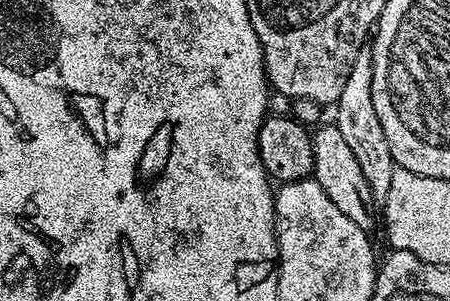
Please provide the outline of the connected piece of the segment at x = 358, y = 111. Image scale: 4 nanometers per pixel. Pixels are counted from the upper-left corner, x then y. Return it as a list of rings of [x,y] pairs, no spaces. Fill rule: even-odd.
[[[365,44],[359,51],[358,58],[354,60],[353,69],[350,70],[350,77],[346,78],[345,89],[339,95],[334,108],[336,128],[341,131],[342,139],[350,145],[350,150],[354,153],[354,158],[357,159],[366,182],[370,182],[373,200],[383,202],[390,190],[390,181],[393,180],[394,170],[397,167],[392,161],[390,145],[386,143],[386,133],[374,109],[373,52],[369,45]]]

